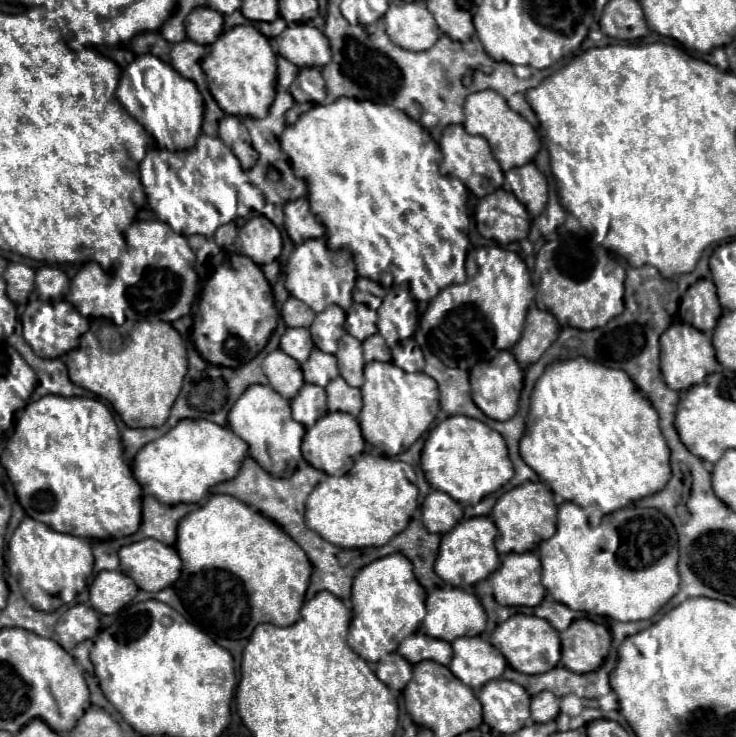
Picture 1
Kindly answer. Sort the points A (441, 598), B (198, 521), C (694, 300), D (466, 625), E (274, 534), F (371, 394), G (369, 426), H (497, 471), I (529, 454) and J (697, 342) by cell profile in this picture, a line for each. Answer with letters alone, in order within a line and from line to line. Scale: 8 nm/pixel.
A D
B E
C
F G
H
I
J

